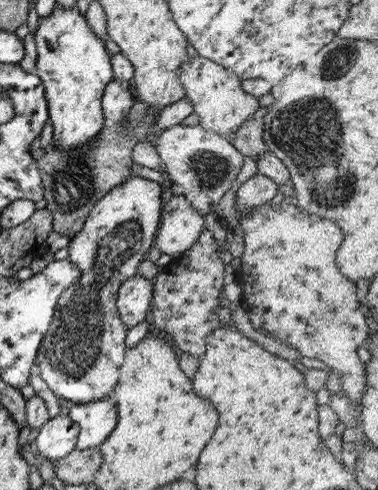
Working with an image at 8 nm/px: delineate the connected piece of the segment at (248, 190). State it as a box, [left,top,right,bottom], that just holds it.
[234,173,278,215]

